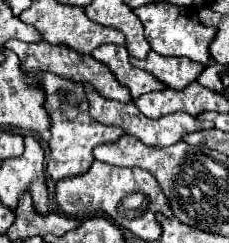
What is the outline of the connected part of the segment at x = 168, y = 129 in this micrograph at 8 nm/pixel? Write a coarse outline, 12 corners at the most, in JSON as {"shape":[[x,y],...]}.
{"shape":[[85,88],[89,114],[145,146],[165,148],[213,128],[189,114],[145,118],[135,104]]}

